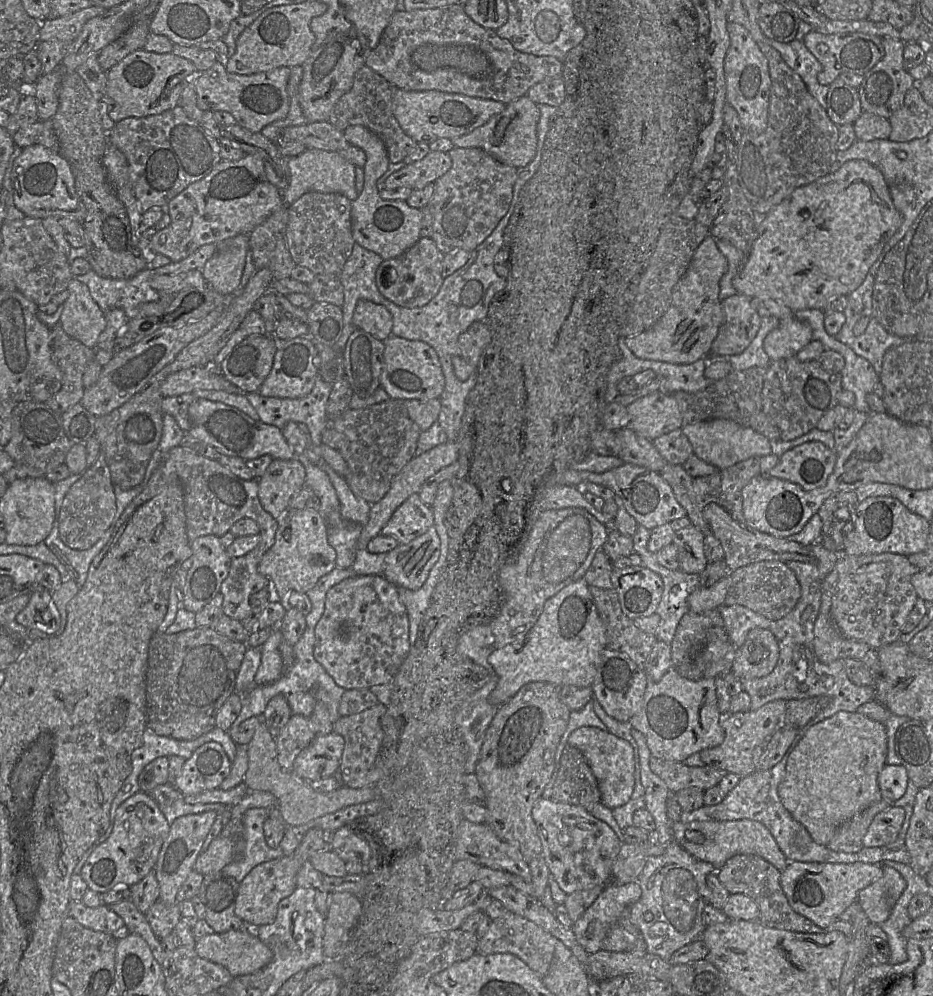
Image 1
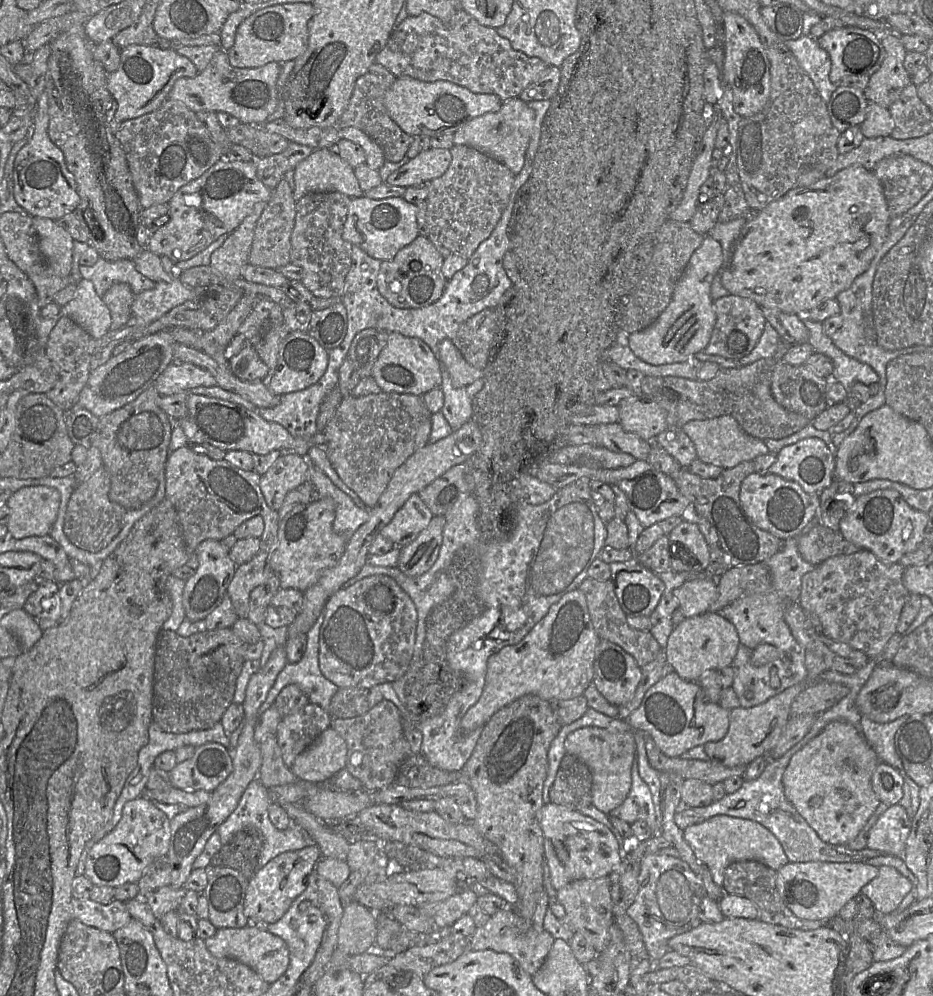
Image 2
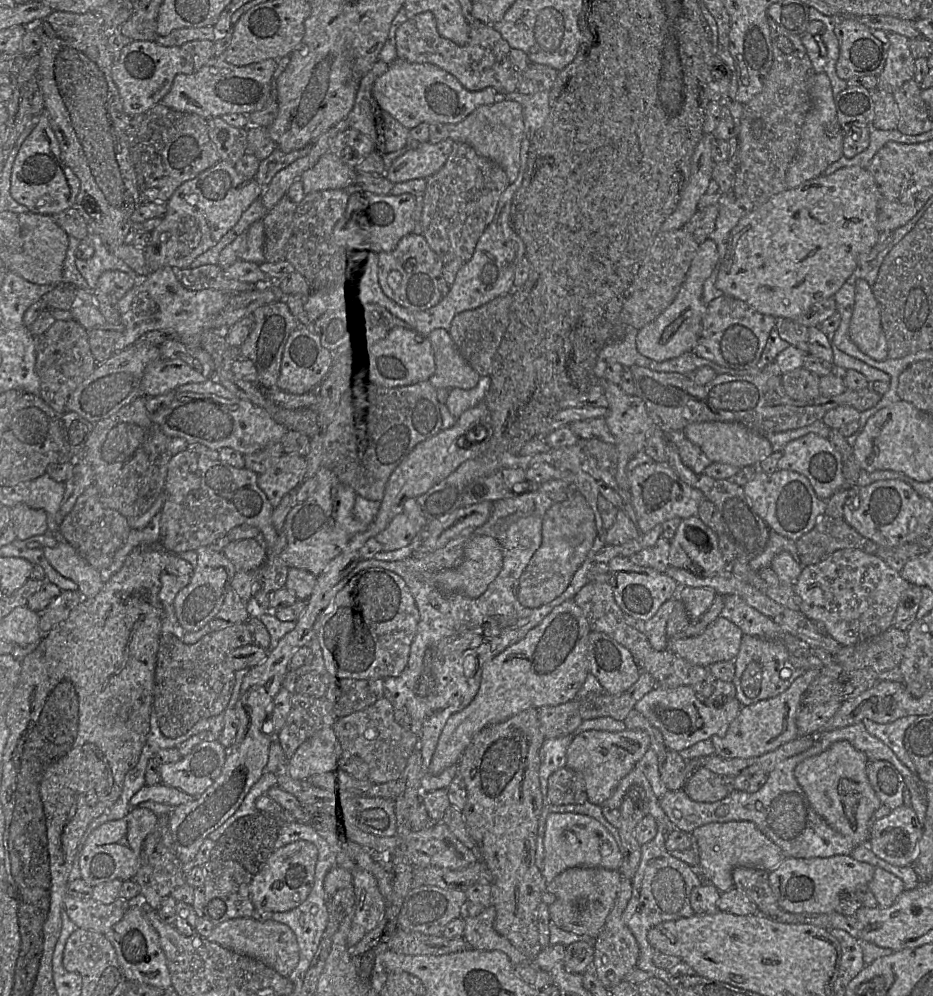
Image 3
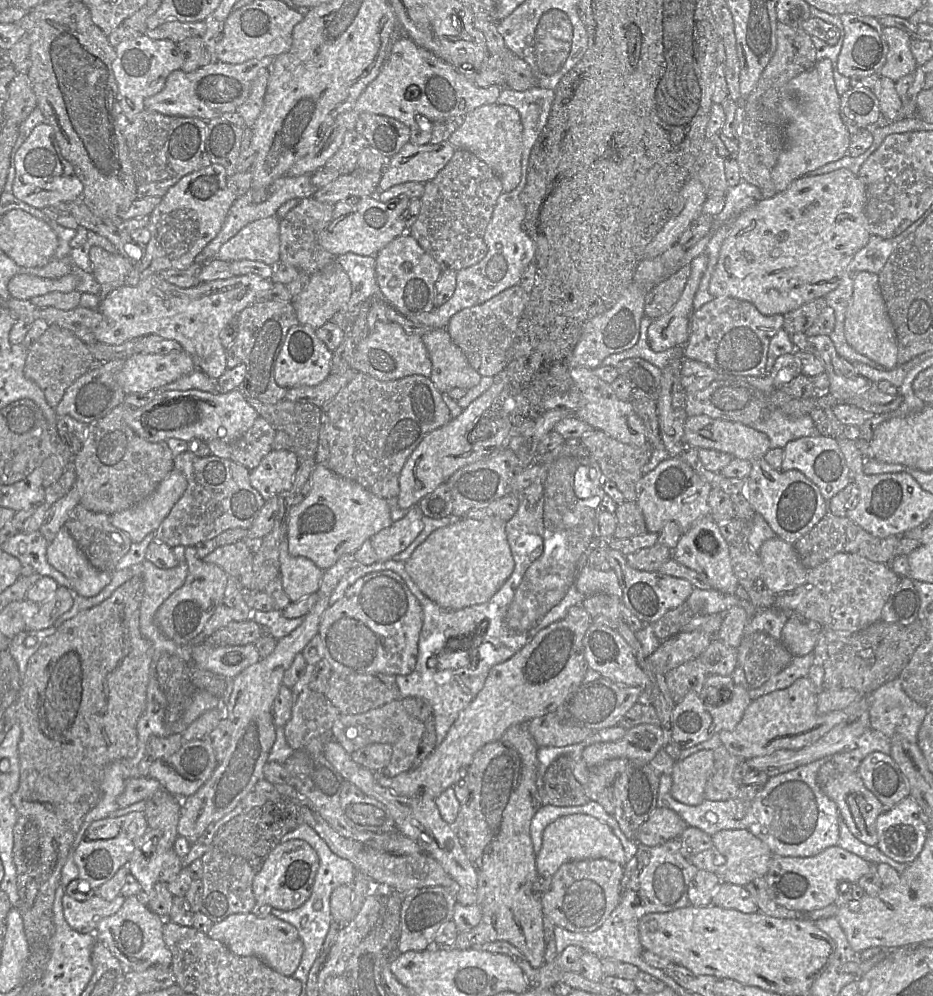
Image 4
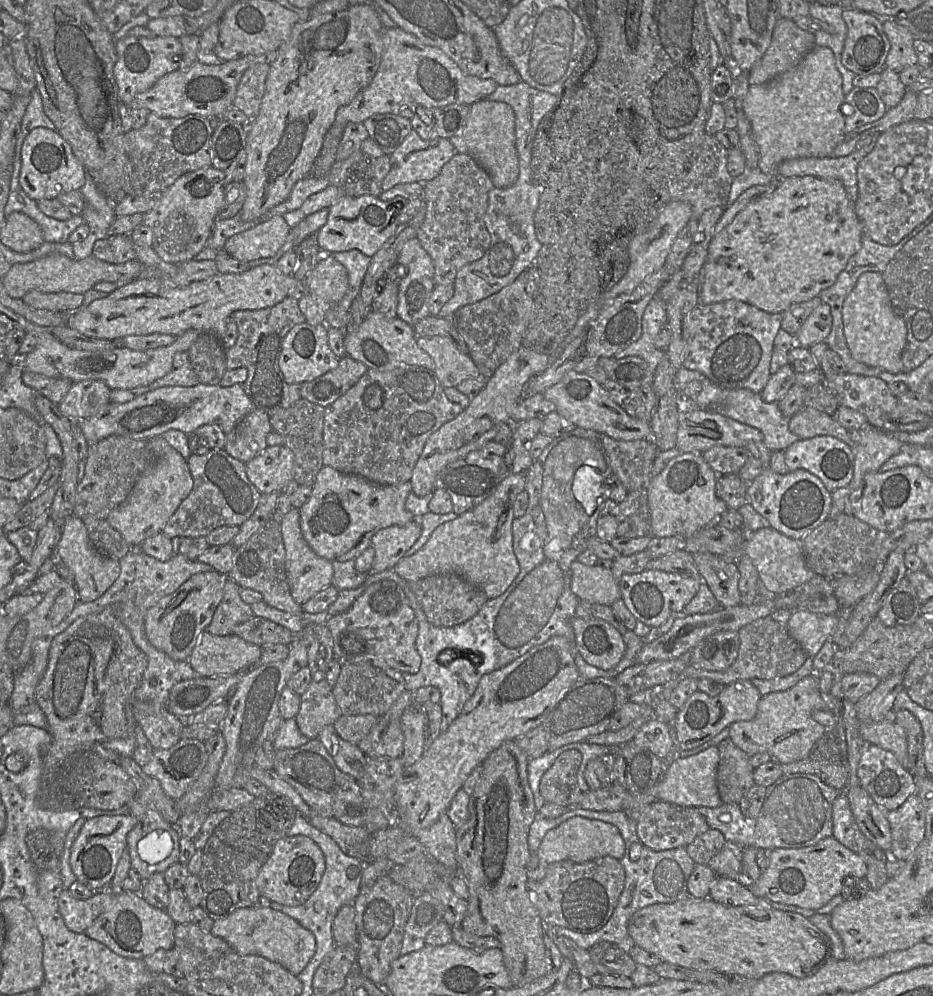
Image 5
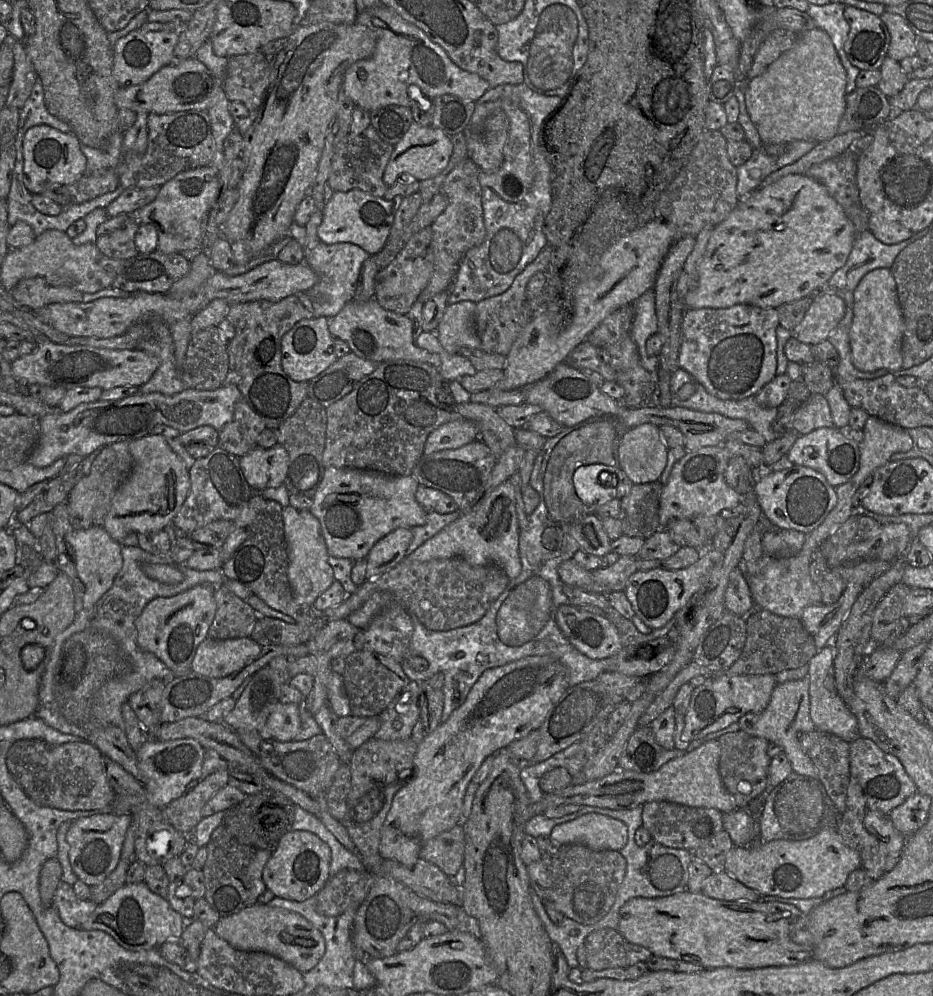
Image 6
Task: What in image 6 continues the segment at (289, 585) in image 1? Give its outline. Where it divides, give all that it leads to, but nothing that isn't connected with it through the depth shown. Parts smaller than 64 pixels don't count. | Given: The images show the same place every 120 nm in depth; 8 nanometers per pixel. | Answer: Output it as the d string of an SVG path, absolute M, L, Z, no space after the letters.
M326 467L324 477L313 496L310 512L320 522L328 554L337 558L365 559L375 543L393 530L424 525L428 513L415 498L419 485L412 475L394 476L371 470Z

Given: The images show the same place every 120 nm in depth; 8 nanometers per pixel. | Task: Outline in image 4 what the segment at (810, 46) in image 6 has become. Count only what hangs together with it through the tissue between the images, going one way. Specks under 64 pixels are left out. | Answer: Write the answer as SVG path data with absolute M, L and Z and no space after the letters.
M825 58L791 79L781 93L778 112L784 124L785 145L771 171L778 192L796 179L848 155L851 135L840 115L840 95L833 77L832 62Z

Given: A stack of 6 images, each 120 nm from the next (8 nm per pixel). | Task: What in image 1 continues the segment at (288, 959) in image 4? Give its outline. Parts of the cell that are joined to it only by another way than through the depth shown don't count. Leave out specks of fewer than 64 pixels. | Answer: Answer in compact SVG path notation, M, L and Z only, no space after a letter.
M240 930L213 933L196 940L195 951L225 967L234 977L255 973L268 965L273 953L258 937Z

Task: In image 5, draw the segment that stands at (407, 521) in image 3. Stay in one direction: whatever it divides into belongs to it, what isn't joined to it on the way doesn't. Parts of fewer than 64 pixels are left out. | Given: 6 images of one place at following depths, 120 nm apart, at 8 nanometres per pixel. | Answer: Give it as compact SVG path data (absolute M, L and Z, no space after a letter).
M420 519L405 525L393 525L376 532L371 538L375 558L369 573L376 574L394 569L422 532Z

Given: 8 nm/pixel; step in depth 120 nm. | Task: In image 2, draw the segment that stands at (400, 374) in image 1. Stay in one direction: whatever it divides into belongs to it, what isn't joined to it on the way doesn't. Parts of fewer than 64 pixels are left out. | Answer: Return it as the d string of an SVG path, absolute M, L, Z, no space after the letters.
M397 332L387 335L387 343L375 361L371 377L383 392L396 392L423 396L430 390L440 387L442 377L440 360L430 347L419 338L406 337Z

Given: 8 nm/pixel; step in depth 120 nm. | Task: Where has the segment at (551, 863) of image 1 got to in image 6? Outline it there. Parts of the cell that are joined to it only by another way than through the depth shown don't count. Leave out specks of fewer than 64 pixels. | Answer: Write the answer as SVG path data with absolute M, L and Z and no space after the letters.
M587 813L556 825L549 839L560 845L581 843L595 851L620 851L627 843L627 826L605 815Z

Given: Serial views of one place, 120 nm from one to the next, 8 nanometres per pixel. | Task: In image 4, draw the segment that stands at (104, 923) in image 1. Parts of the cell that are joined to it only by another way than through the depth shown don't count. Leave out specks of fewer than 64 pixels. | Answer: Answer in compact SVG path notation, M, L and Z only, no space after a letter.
M66 893L63 897L64 916L72 929L80 933L95 934L101 920L117 913L125 900L122 894L111 901L95 894L80 901Z

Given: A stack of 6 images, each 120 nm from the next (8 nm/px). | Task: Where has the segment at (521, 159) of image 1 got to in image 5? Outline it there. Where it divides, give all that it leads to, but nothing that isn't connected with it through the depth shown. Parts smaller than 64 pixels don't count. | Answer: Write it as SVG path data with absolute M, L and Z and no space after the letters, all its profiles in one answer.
M487 99L472 104L463 130L449 140L457 153L469 155L487 171L494 187L508 188L516 182L519 165L515 146L515 113L509 104Z

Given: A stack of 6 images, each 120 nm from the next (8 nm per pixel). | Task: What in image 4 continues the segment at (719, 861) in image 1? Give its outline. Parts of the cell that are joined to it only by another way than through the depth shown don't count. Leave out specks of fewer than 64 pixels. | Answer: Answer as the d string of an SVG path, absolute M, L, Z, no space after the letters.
M745 829L722 830L712 835L712 842L714 849L716 849L725 858L725 864L719 866L718 877L722 882L745 887L754 879L766 876L768 873L769 864L771 858L773 857L773 853L761 839L756 837L750 831Z

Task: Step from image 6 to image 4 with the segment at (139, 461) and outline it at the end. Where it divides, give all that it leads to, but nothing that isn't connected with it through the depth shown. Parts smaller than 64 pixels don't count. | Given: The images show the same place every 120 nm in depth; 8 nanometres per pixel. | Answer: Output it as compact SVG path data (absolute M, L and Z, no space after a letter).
M172 469L147 498L133 507L110 515L113 526L124 531L133 543L157 530L187 488L185 476Z

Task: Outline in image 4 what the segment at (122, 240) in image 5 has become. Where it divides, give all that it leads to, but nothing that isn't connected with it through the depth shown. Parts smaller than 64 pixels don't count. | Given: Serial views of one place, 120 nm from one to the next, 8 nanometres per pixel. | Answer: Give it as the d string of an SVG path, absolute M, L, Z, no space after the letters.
M93 246L89 256L93 266L92 274L100 285L98 296L101 301L113 290L125 285L134 264L124 256L110 253L99 246Z

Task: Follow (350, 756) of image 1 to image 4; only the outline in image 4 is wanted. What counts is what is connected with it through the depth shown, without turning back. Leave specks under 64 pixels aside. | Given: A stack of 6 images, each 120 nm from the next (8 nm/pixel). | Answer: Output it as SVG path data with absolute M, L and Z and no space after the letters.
M397 699L362 714L340 714L333 723L331 738L340 743L349 754L374 743L390 744L392 756L382 774L395 777L413 767L424 731L424 722L410 716L402 704L402 699Z

